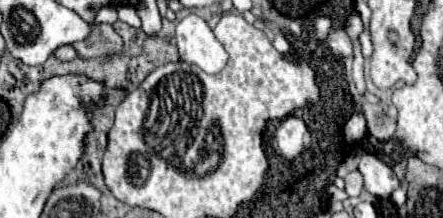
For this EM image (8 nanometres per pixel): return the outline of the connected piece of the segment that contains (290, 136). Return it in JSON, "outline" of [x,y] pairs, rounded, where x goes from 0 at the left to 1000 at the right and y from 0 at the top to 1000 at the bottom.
{"outline":[[[650,532],[623,596],[628,688],[646,734],[664,734],[673,706],[700,674],[704,628],[682,541]]]}

